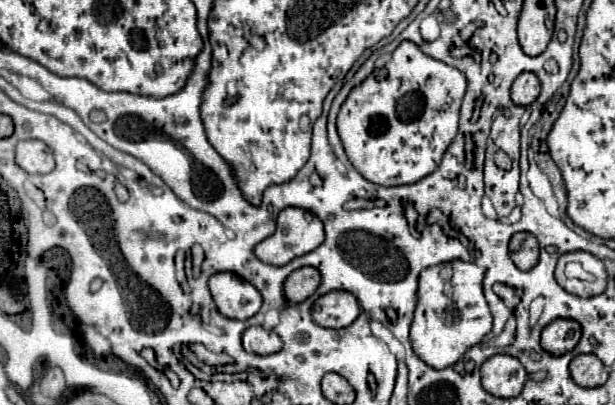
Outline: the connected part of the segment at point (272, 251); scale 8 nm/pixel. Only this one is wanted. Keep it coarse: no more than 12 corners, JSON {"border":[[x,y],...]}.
{"border":[[304,209],[278,213],[276,231],[254,247],[286,265],[324,241],[322,221]]}

